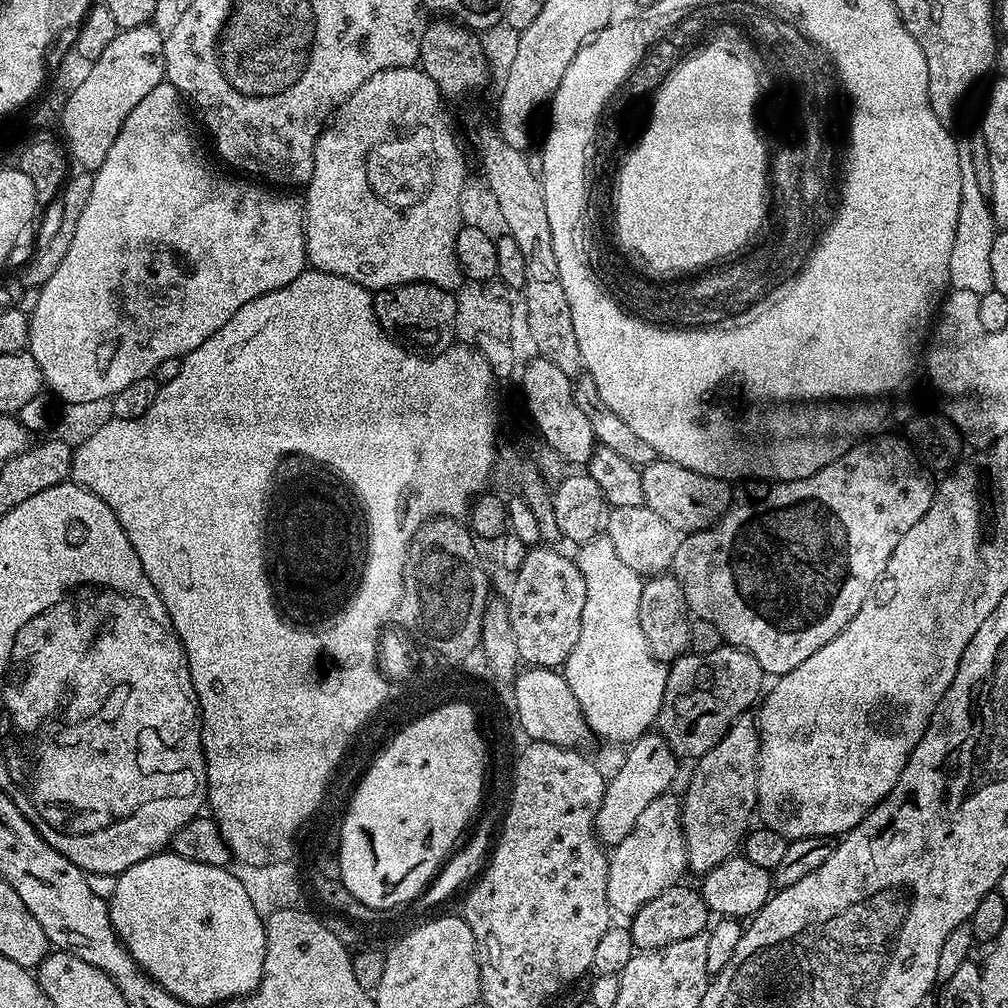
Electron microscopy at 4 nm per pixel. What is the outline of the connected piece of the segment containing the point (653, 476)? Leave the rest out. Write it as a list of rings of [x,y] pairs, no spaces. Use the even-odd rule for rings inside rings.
[[[654,459],[640,468],[640,485],[644,502],[654,514],[658,514],[670,526],[674,526],[681,534],[701,532],[703,528],[711,528],[733,503],[734,495],[728,489],[729,481],[718,476],[698,474],[694,470],[686,470],[686,466],[678,466],[678,462]]]

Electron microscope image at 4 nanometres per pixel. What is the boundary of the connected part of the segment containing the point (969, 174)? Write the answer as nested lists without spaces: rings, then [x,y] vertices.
[[[961,139],[957,143],[958,170],[962,174],[962,198],[958,202],[958,226],[954,230],[954,246],[950,249],[950,274],[948,283],[952,288],[970,290],[977,298],[992,291],[990,282],[990,246],[997,234],[990,197],[982,194],[978,186],[981,173],[972,157],[972,144]]]

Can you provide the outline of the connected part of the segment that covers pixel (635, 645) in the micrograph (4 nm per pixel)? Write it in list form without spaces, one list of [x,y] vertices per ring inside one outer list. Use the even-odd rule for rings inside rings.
[[[599,534],[590,538],[588,541],[581,543],[578,550],[580,550],[580,553],[575,553],[574,559],[578,570],[582,574],[582,582],[586,584],[586,602],[582,605],[582,622],[580,623],[578,642],[574,642],[574,650],[570,650],[570,658],[562,666],[562,674],[566,678],[570,690],[574,690],[574,698],[582,710],[584,720],[587,722],[590,731],[592,731],[593,737],[599,738],[601,736],[604,740],[613,740],[614,743],[624,746],[638,739],[643,732],[649,731],[657,723],[660,707],[662,706],[662,694],[666,690],[668,668],[657,660],[650,650],[648,639],[642,634],[642,626],[638,618],[638,606],[642,602],[644,580],[638,574],[634,574],[634,570],[630,570],[630,566],[626,566],[626,562],[622,562],[622,558],[618,558],[618,553],[614,551],[614,542],[610,542],[607,534]]]

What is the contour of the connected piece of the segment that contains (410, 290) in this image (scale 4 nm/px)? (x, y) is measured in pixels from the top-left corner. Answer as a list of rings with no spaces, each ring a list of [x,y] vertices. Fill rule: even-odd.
[[[400,284],[396,288],[381,288],[373,295],[372,305],[384,331],[393,338],[408,335],[413,349],[436,354],[453,343],[456,298],[447,288],[433,284]]]

